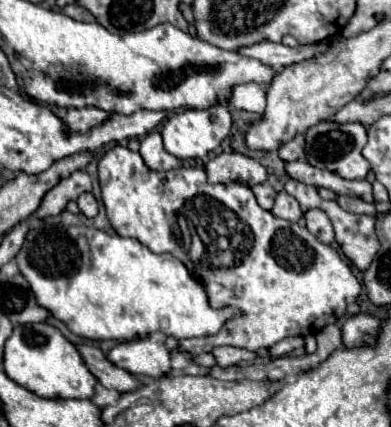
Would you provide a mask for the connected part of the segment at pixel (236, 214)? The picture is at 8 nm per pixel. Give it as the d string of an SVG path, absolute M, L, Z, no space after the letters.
M115 146L111 148L101 160L99 160L99 186L101 186L101 196L103 196L103 204L105 204L105 210L107 210L107 218L109 218L109 224L111 228L119 234L119 236L129 236L129 238L135 238L139 240L143 246L147 246L151 252L155 254L173 254L175 258L179 258L187 270L205 286L205 292L209 296L209 304L213 308L225 308L225 306L231 306L231 308L237 308L241 314L233 316L233 320L227 320L221 328L221 332L213 334L213 336L201 336L201 338L183 338L179 340L179 346L177 350L179 352L191 352L191 354L201 354L201 352L211 352L213 348L217 346L237 346L237 348L247 348L251 352L255 352L257 348L269 348L273 346L275 342L287 338L287 336L309 336L309 334L317 334L321 328L329 326L329 324L335 324L343 314L345 314L345 308L349 302L357 300L359 292L361 292L361 284L357 282L357 278L353 276L351 272L351 266L339 256L337 250L333 250L333 246L327 246L327 244L321 244L315 236L311 236L311 232L303 226L291 226L285 220L281 220L280 217L273 216L269 210L263 210L255 196L253 196L253 190L245 184L209 184L207 182L207 172L203 168L195 168L195 166L189 166L189 168L175 168L175 170L169 170L169 172L153 172L145 166L143 158L139 156L139 152L131 152L129 148L123 148L123 146Z

